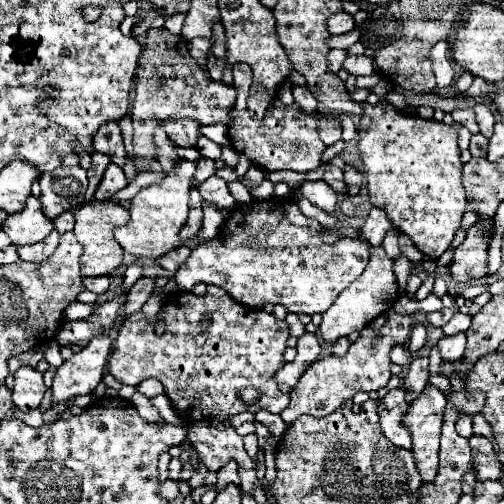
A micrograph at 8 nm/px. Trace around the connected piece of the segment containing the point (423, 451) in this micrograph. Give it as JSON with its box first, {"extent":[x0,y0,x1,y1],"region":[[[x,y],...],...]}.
{"extent":[402,385,446,483],"region":[[[426,385],[426,389],[408,405],[402,423],[406,425],[412,437],[412,455],[416,459],[416,469],[424,483],[430,483],[436,477],[438,463],[438,441],[440,427],[444,417],[446,397],[434,385]]]}

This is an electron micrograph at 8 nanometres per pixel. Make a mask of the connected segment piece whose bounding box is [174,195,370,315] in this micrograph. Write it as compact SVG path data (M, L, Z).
M272 195L264 201L236 205L230 209L230 215L220 227L220 235L192 249L192 255L180 265L180 271L176 271L174 279L180 291L192 291L196 283L212 283L224 287L236 301L252 309L260 309L264 303L282 303L290 313L314 315L322 309L326 311L332 305L332 301L352 283L352 279L358 279L362 275L364 267L368 265L370 249L368 241L364 243L354 239L340 239L334 245L324 245L320 241L318 231L320 223L306 217L292 197Z

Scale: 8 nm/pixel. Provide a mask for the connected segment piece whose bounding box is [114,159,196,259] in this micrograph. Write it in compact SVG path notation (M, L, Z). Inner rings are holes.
M180 159L180 163L172 169L172 173L166 173L166 177L160 183L152 183L148 187L142 187L132 199L130 199L130 221L124 227L118 227L114 231L116 241L120 247L136 255L140 259L156 259L170 249L180 245L178 231L186 223L188 217L188 203L190 203L190 179L194 177L194 163Z

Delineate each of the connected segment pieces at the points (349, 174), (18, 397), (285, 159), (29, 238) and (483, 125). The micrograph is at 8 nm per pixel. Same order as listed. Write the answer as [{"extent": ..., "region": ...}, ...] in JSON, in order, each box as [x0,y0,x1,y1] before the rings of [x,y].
[{"extent":[344,165,362,195],"region":[[[346,165],[344,167],[344,183],[346,183],[350,195],[358,195],[360,185],[362,185],[362,173],[358,173],[354,167]]]},{"extent":[12,367,46,413],"region":[[[20,367],[14,373],[14,387],[12,387],[12,401],[24,413],[36,409],[46,393],[42,373],[32,367]]]},{"extent":[228,98,326,171],"region":[[[279,98],[270,103],[268,112],[262,121],[254,121],[246,105],[236,103],[236,115],[234,123],[228,125],[228,137],[230,145],[244,153],[254,165],[258,163],[264,171],[312,171],[320,163],[320,155],[326,149],[322,139],[318,137],[318,123],[322,119],[322,113],[306,113],[296,103],[284,105]]]},{"extent":[2,198,54,247],"region":[[[35,198],[34,213],[8,215],[2,229],[12,239],[12,243],[18,247],[18,245],[30,245],[30,243],[42,241],[54,229],[54,225],[42,212],[39,199]]]},{"extent":[474,105,496,137],"region":[[[476,105],[474,107],[474,113],[476,113],[476,123],[480,127],[480,133],[484,137],[490,137],[492,135],[492,129],[494,129],[494,121],[496,121],[494,113],[490,111],[488,105]]]}]

